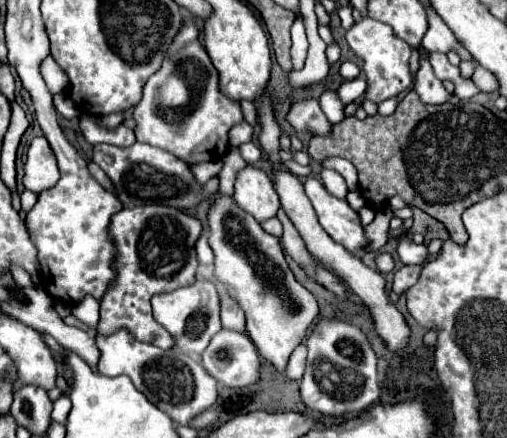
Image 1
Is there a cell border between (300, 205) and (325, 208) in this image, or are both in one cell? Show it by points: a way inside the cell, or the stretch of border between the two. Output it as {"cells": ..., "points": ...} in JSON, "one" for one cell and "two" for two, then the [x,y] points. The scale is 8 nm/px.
{"cells":"two","points":[[303,179],[306,195],[310,199],[324,231],[336,243],[343,245],[350,253],[362,258]]}

